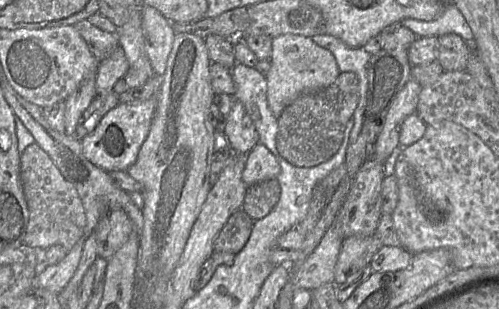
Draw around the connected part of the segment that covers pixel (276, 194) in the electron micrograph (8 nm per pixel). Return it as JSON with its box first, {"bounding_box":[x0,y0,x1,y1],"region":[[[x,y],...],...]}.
{"bounding_box":[242,178,281,221],"region":[[[276,178],[249,186],[246,190],[242,210],[254,221],[267,216],[279,201],[281,189]]]}

